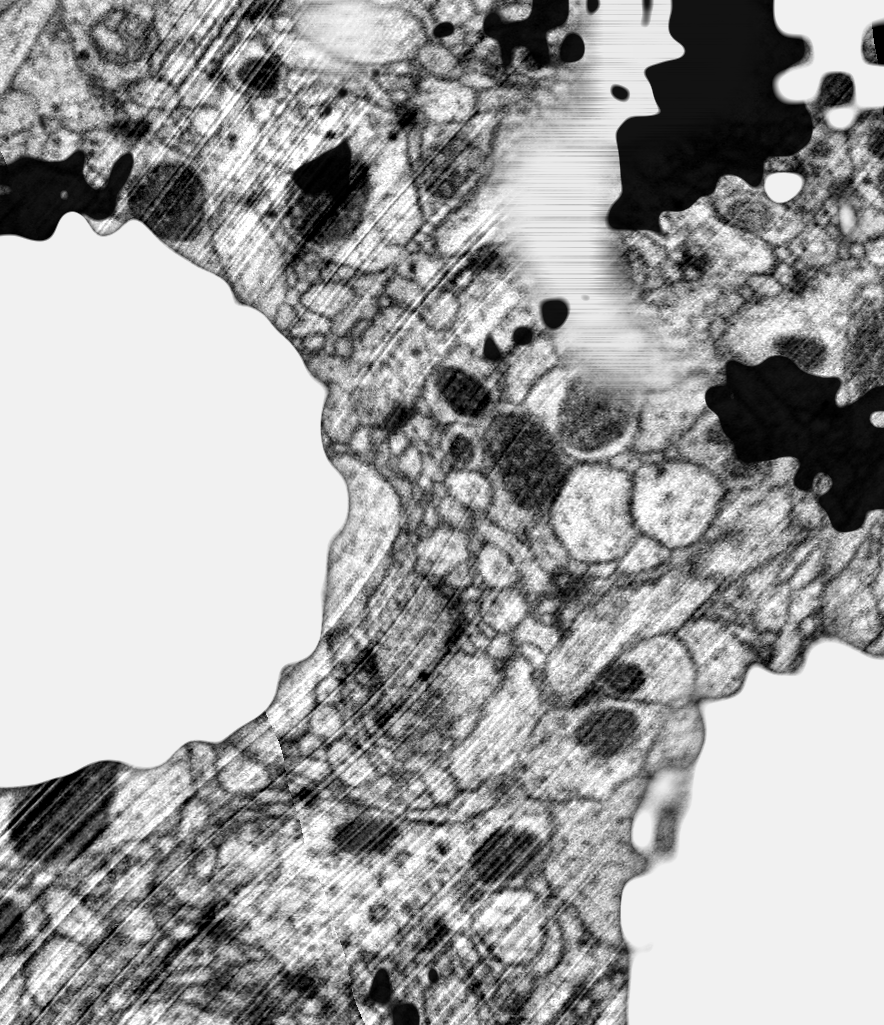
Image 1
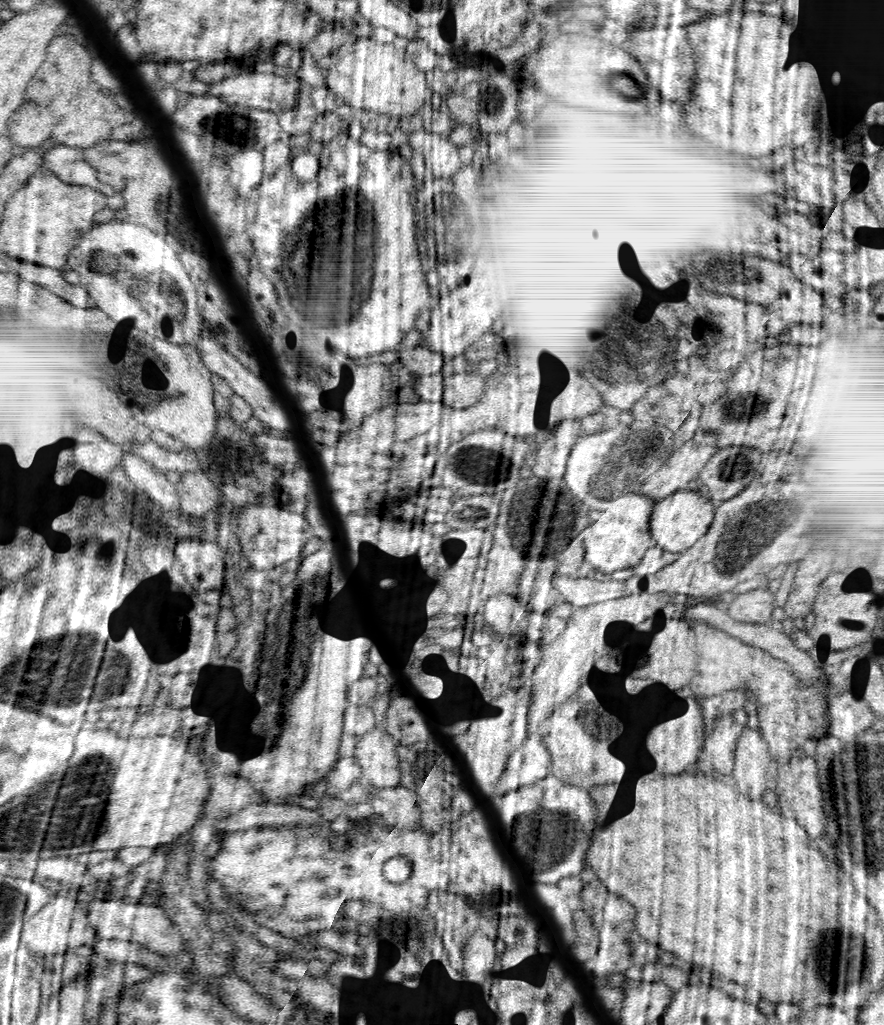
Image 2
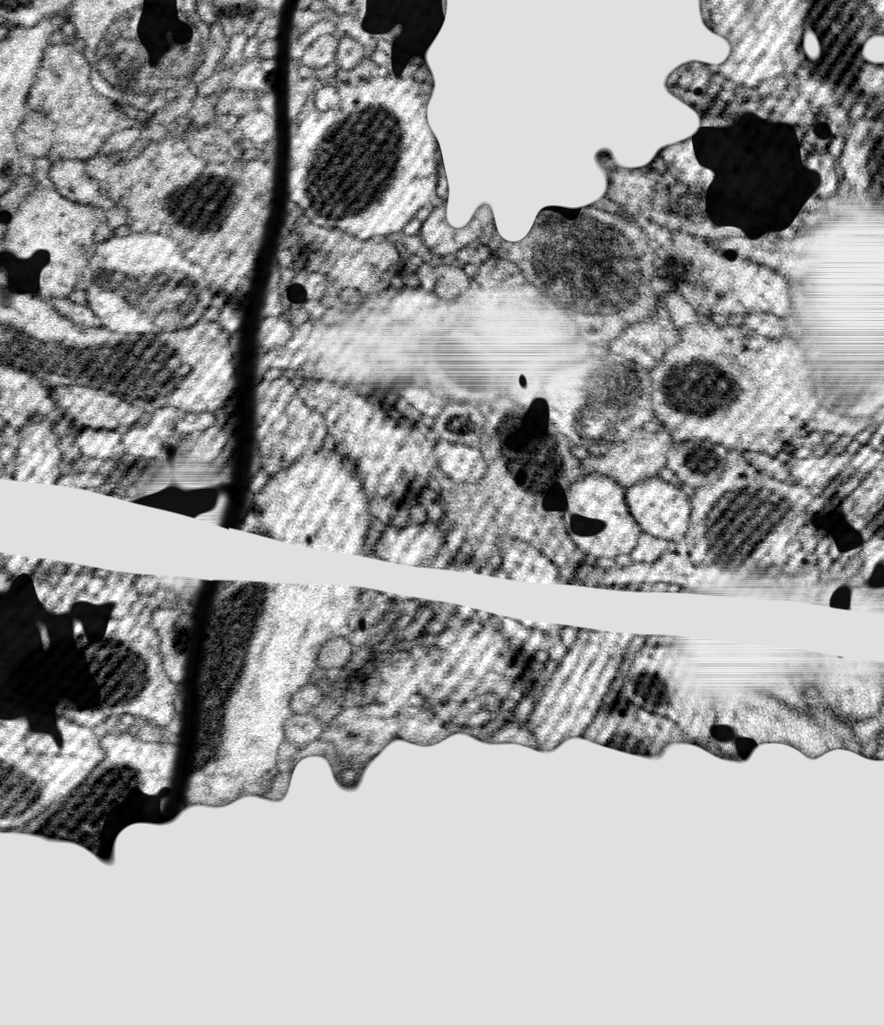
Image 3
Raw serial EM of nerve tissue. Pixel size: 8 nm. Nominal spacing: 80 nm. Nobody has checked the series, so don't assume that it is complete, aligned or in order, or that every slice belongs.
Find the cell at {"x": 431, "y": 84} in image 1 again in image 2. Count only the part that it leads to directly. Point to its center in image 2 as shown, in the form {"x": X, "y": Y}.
{"x": 443, "y": 158}

